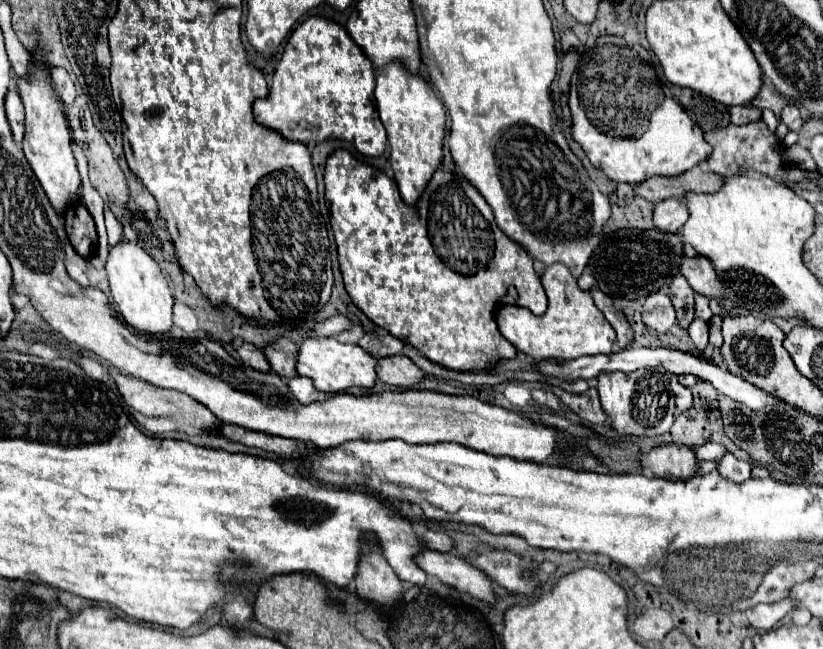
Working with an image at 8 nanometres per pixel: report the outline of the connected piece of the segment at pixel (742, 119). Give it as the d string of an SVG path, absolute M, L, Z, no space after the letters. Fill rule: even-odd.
M750 105L730 107L730 121L736 125L746 125L746 123L760 121L760 119L762 119L762 111L758 111L756 107L750 107Z

